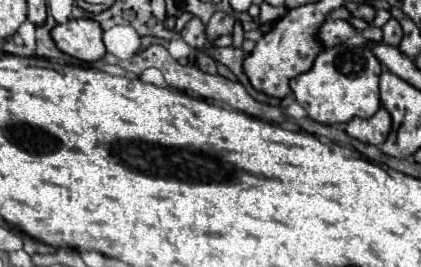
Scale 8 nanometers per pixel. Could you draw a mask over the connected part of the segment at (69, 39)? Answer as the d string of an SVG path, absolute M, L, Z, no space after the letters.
M69 19L51 29L51 39L55 45L81 61L97 61L105 55L105 45L101 39L103 31L93 19Z

